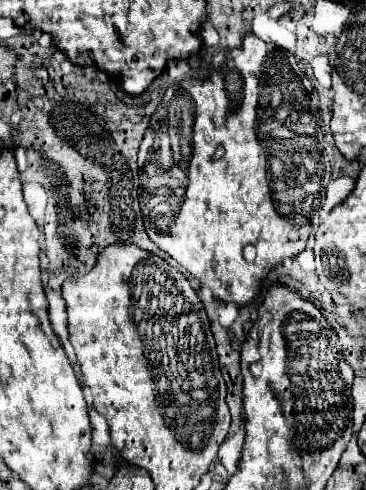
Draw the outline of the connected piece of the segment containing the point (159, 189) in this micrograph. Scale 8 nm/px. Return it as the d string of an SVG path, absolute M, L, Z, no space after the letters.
M248 33L244 37L244 45L240 49L232 49L228 53L228 65L222 71L222 75L228 73L228 81L224 81L218 73L212 73L206 81L182 81L178 85L172 85L166 89L162 103L158 105L154 117L150 119L150 127L144 135L144 141L138 151L138 167L140 167L140 207L144 217L144 227L148 237L162 249L166 255L170 255L178 265L182 265L192 277L196 277L202 285L210 287L214 293L214 299L236 303L238 307L254 301L260 293L262 281L268 277L268 273L280 265L286 257L294 259L298 253L306 249L308 237L312 235L312 217L316 211L322 209L322 201L326 197L326 185L332 179L332 161L336 159L338 149L332 143L332 137L328 135L328 123L332 117L332 93L330 89L320 87L320 83L308 75L304 65L288 55L284 49L272 47L264 41L260 41L256 35Z

